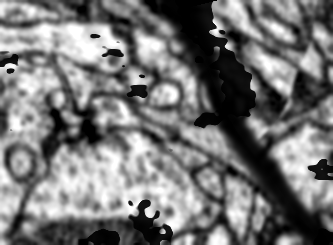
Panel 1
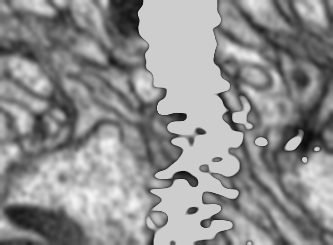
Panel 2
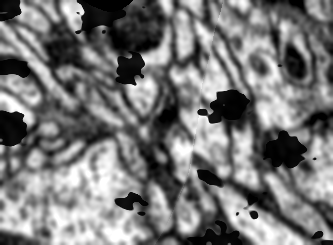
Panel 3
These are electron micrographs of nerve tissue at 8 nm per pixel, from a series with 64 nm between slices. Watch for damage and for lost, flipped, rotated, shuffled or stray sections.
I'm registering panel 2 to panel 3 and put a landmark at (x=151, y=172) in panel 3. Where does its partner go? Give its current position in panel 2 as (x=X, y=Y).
(x=153, y=159)

